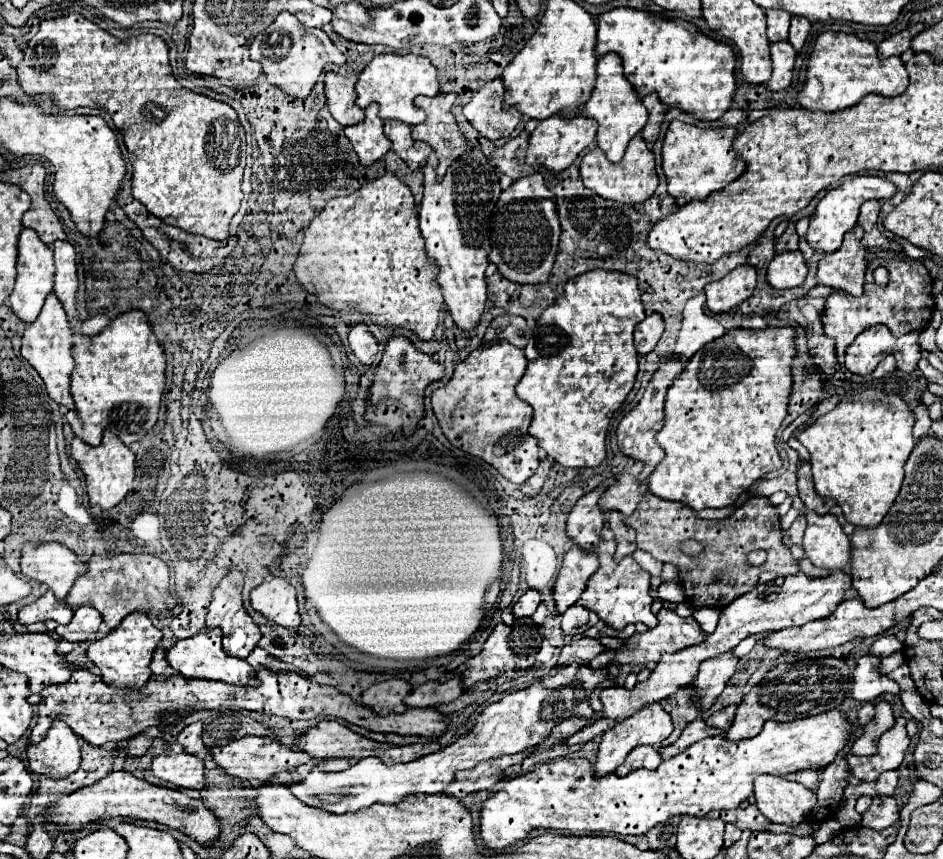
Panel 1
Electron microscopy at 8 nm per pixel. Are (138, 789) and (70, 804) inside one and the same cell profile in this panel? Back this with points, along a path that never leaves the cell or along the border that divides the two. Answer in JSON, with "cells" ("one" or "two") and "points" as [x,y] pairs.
{"cells":"one","points":[[106,796]]}

